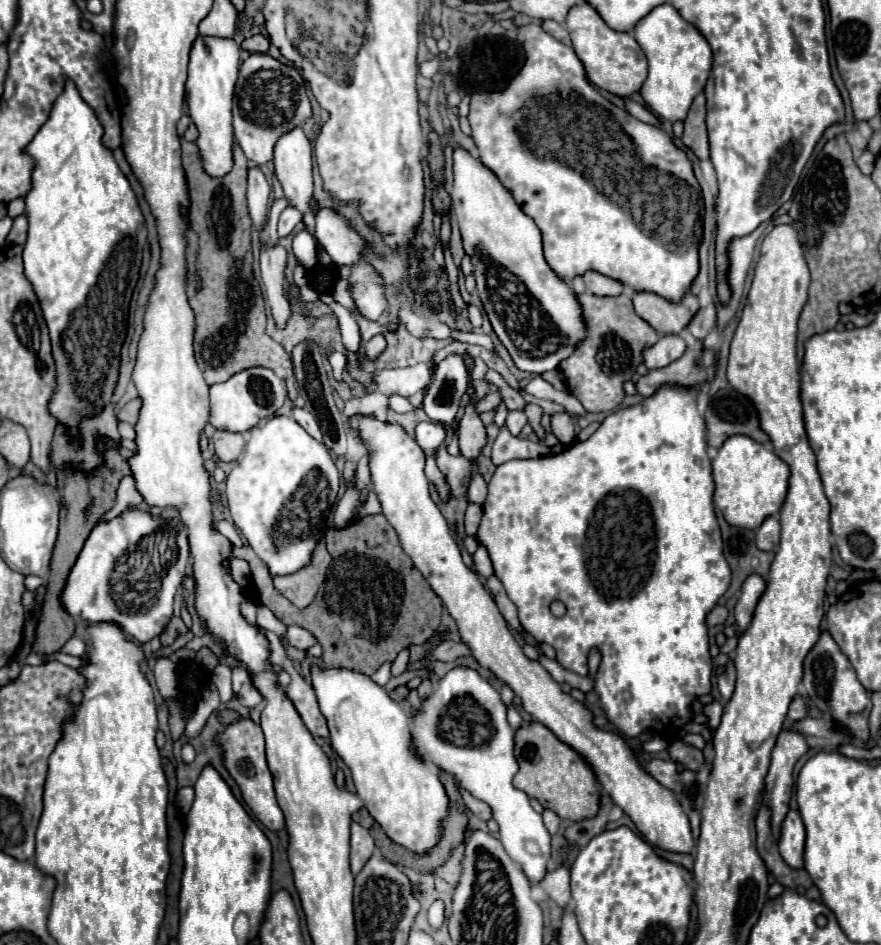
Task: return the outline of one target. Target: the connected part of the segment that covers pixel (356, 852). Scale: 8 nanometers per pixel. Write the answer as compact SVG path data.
M352 822L352 850L350 850L350 864L352 874L358 874L362 866L368 862L368 858L374 852L374 840L366 828Z

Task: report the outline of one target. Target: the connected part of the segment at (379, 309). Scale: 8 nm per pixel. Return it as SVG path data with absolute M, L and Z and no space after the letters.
M356 264L352 266L348 284L360 314L366 316L368 320L378 320L386 310L386 298L380 274L370 264Z

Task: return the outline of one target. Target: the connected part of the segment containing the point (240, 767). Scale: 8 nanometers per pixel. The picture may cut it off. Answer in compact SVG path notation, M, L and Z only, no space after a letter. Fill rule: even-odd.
M242 718L238 722L232 722L224 734L220 734L218 738L224 746L226 752L226 768L230 772L230 776L236 780L236 784L242 790L244 802L248 802L250 810L254 812L254 816L272 832L282 830L284 824L284 812L276 802L276 794L274 794L274 778L272 772L266 764L266 748L264 748L264 732L258 724L254 724L250 718Z

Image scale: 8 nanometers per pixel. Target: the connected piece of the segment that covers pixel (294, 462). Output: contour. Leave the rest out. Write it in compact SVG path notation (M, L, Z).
M274 416L266 424L248 430L244 454L226 478L226 498L236 528L244 534L258 558L268 564L272 576L292 574L310 562L316 542L324 536L326 518L336 500L338 484L340 472L326 446L318 444L296 420L288 416Z

